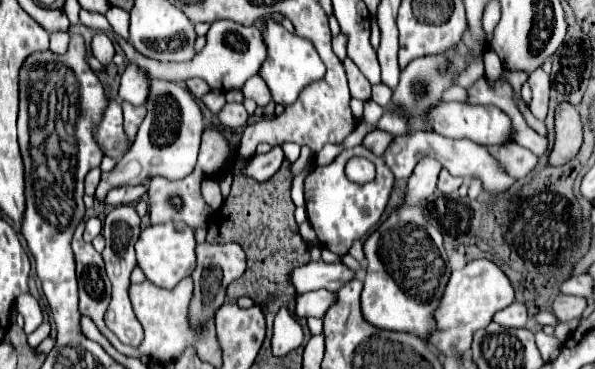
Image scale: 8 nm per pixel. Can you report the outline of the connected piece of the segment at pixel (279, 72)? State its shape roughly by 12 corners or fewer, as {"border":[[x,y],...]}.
{"border":[[272,19],[258,73],[274,103],[294,103],[326,75],[308,39]]}

